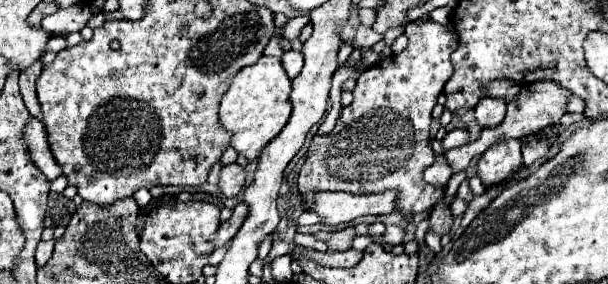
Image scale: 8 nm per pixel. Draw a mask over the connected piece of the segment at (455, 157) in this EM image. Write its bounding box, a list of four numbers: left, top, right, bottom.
[444,80,570,174]

